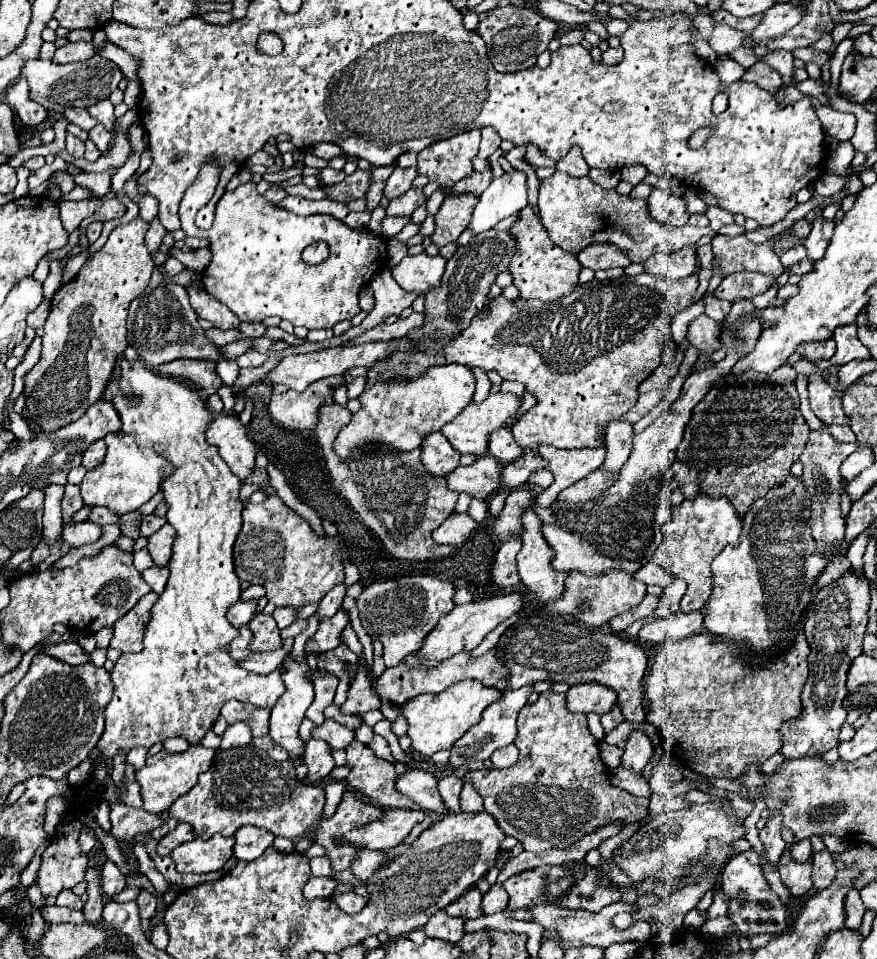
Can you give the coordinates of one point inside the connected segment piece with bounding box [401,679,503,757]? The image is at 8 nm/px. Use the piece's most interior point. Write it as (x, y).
(435, 722)

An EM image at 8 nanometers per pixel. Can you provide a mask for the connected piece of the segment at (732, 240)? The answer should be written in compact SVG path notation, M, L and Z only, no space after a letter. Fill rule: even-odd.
M715 235L713 252L723 257L721 261L723 275L730 275L737 271L757 271L763 275L773 275L777 279L785 271L785 267L781 265L779 257L773 251L773 241L755 245L747 241L747 237L743 235L737 237Z

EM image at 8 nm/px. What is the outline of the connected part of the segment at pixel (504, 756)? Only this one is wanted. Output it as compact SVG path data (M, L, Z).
M511 743L511 745L507 745L507 747L501 747L501 749L497 749L493 755L491 755L491 761L493 761L493 765L497 767L497 769L507 769L507 767L511 767L515 761L517 761L517 747Z

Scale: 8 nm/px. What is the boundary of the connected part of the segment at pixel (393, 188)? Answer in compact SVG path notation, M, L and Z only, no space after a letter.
M395 167L395 171L389 175L389 179L385 181L385 189L383 189L383 195L393 201L397 197L401 197L407 189L411 189L411 183L413 179L417 177L417 169L415 167L409 167L409 169L399 169Z

